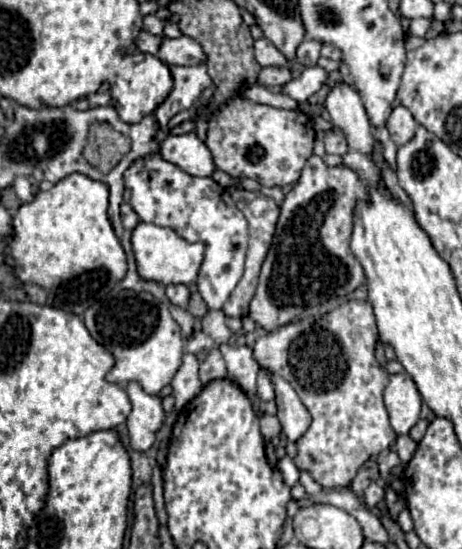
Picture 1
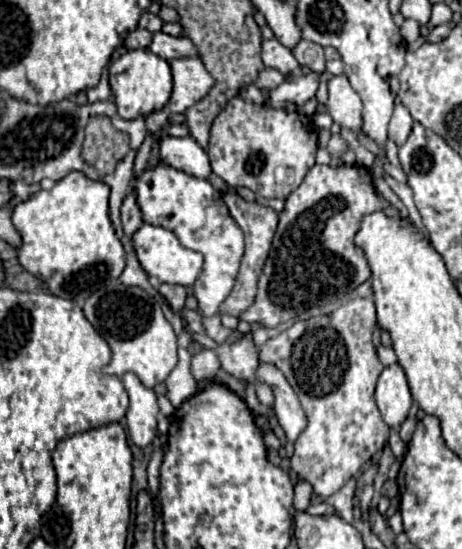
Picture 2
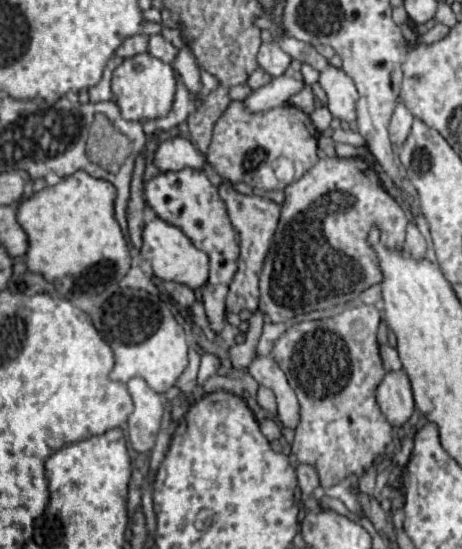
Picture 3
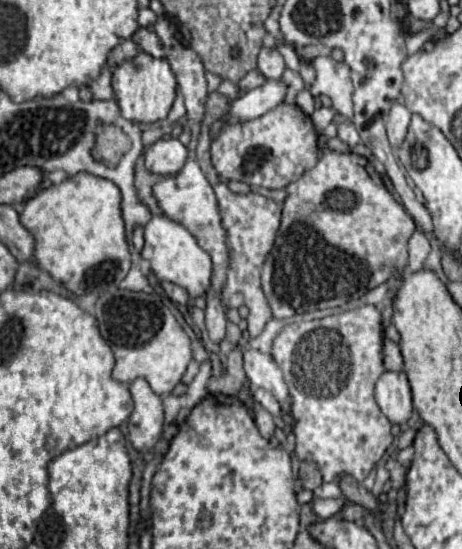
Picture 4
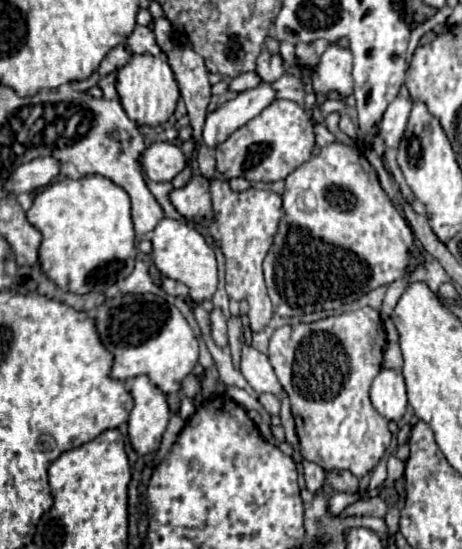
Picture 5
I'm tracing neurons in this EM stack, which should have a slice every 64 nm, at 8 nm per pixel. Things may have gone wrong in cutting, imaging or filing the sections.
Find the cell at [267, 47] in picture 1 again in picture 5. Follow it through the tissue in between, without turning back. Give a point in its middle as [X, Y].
[271, 66]

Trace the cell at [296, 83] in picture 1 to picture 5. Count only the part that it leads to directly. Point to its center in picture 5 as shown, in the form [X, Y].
[250, 103]

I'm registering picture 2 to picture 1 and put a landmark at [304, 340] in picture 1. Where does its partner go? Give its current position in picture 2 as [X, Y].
[305, 340]

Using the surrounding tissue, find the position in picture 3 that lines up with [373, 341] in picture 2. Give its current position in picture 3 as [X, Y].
[376, 347]

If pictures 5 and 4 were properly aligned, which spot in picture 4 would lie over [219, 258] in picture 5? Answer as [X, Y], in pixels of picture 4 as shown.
[215, 260]

